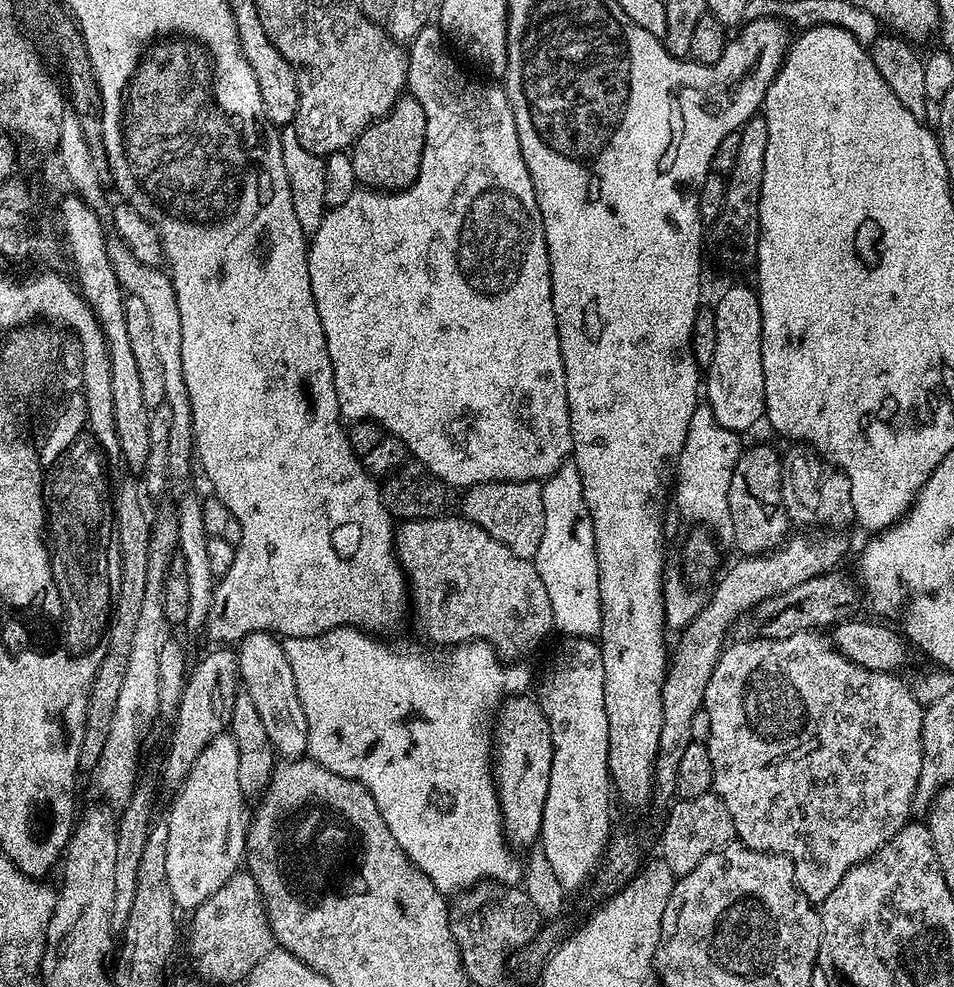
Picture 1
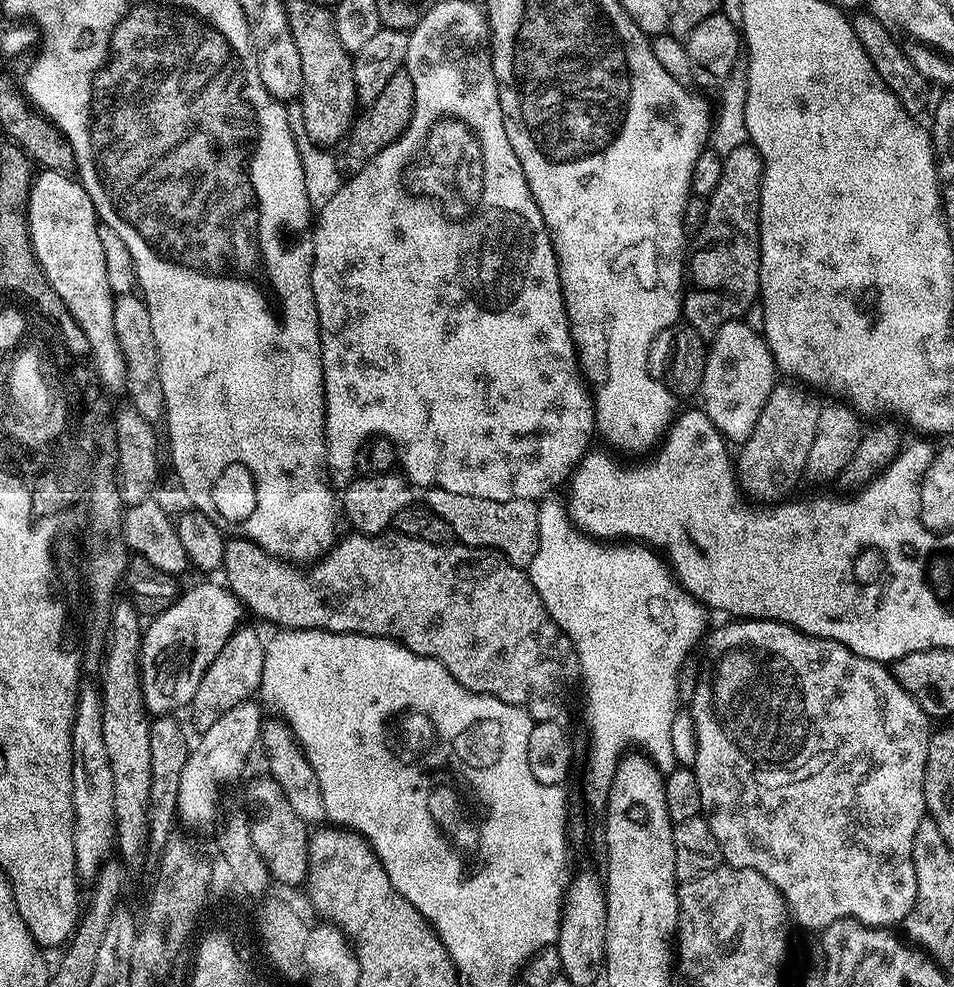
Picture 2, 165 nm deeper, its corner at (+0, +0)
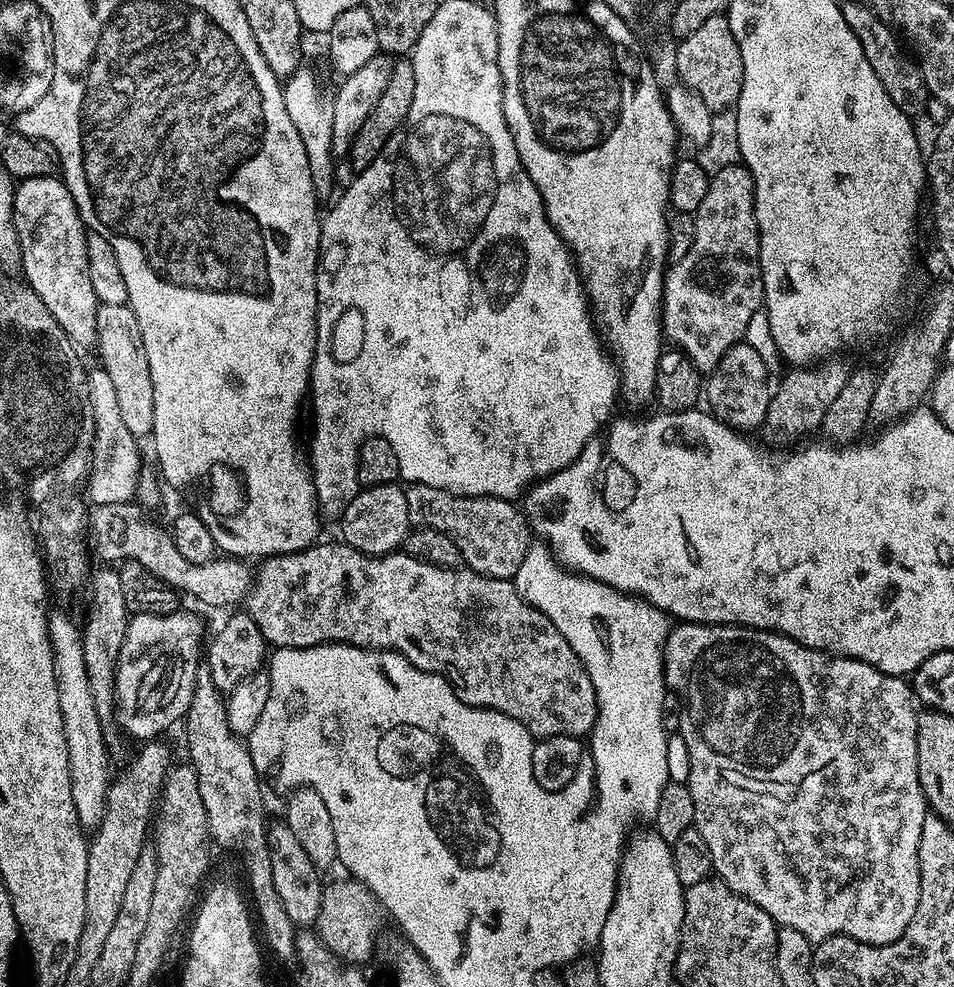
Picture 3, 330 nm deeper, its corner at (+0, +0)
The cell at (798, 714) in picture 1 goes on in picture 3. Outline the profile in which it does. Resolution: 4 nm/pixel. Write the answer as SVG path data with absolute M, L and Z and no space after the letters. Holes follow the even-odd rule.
M687 622L677 623L664 643L664 682L675 695L686 698L686 718L682 720L678 732L681 736L687 737L689 746L690 774L687 786L694 798L694 826L698 834L702 834L706 847L710 850L712 870L720 881L730 886L732 892L762 906L762 910L766 910L766 914L770 914L779 927L802 930L802 934L806 934L806 938L813 942L839 935L849 936L867 944L889 944L897 940L906 930L906 926L910 926L910 918L914 918L914 910L918 910L918 894L920 893L918 842L922 838L922 822L926 815L924 791L918 782L918 746L916 745L918 704L914 699L911 683L903 676L891 676L878 670L873 664L855 660L853 656L841 656L818 648L807 648L799 640L793 640L790 636L771 630L746 628L738 624L690 624Z

